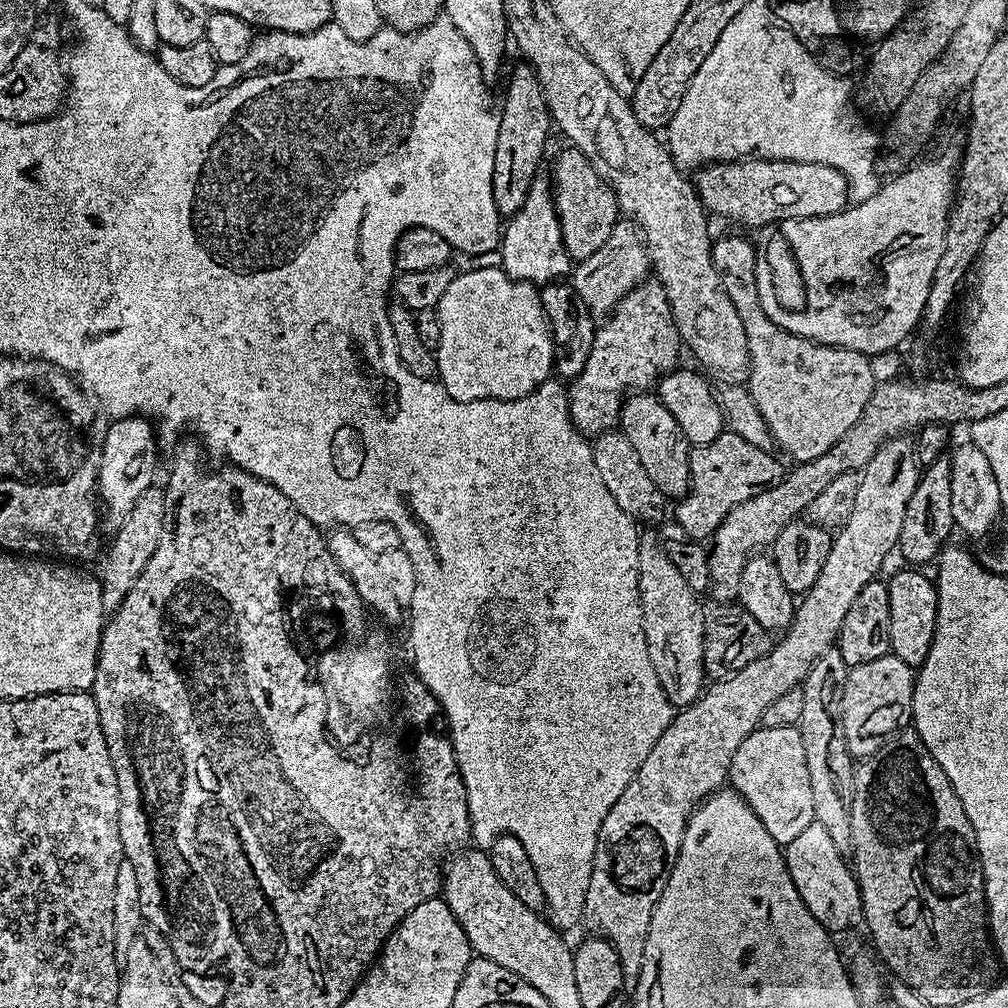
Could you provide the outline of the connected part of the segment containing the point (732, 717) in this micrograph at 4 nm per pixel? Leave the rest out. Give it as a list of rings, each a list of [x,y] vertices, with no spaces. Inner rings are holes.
[[[901,434],[887,440],[863,468],[858,498],[854,498],[854,510],[850,510],[842,527],[835,533],[826,554],[826,562],[814,586],[803,593],[802,599],[797,603],[792,623],[783,633],[784,641],[781,644],[780,641],[773,643],[764,657],[750,662],[731,675],[713,679],[695,702],[687,708],[679,709],[673,715],[670,726],[662,730],[662,738],[654,742],[654,750],[646,754],[646,762],[638,766],[626,790],[622,790],[618,802],[610,806],[598,830],[592,873],[584,899],[582,924],[583,927],[593,928],[597,937],[608,940],[614,950],[618,950],[625,985],[635,985],[640,977],[642,958],[646,954],[646,938],[650,934],[650,918],[654,918],[658,898],[662,898],[662,890],[674,870],[688,819],[692,817],[697,803],[725,787],[734,754],[738,754],[738,746],[742,746],[745,738],[761,727],[762,710],[766,710],[766,706],[770,706],[774,698],[786,694],[786,690],[794,690],[803,685],[810,666],[814,666],[817,658],[837,641],[840,627],[846,618],[846,610],[850,610],[854,598],[858,598],[858,590],[877,579],[879,572],[876,571],[883,566],[884,556],[890,555],[899,545],[906,502],[910,502],[910,494],[914,494],[914,486],[921,474],[921,469],[916,468],[918,457],[913,441],[908,439],[907,435]]]

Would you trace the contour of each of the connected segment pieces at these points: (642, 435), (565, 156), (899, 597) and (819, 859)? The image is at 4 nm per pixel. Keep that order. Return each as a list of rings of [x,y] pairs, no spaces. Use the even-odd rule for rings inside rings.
[[[632,394],[620,409],[619,427],[634,448],[646,470],[647,477],[666,498],[679,498],[688,495],[688,454],[690,441],[678,426],[670,410],[660,400],[659,395]]]
[[[567,145],[560,154],[553,201],[569,259],[579,262],[594,254],[606,242],[618,223],[620,211],[612,189],[594,172],[589,160],[576,147]]]
[[[912,566],[901,567],[901,572],[896,572],[892,577],[887,577],[888,594],[890,596],[890,626],[888,627],[888,643],[891,655],[902,658],[909,666],[916,670],[926,662],[930,654],[930,646],[936,629],[936,611],[938,610],[938,594],[933,577],[923,576],[923,571]]]
[[[813,823],[798,834],[788,844],[783,845],[784,865],[800,895],[806,910],[829,933],[837,934],[851,924],[859,925],[862,920],[860,911],[860,885],[856,883],[853,869],[845,853],[834,846],[830,834],[822,825]]]

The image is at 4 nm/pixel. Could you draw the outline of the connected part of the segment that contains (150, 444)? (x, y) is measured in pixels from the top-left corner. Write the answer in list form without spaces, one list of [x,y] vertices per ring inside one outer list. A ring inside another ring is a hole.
[[[122,416],[111,421],[108,433],[102,436],[102,456],[100,469],[96,479],[96,491],[99,503],[102,505],[102,528],[108,534],[115,534],[122,522],[130,515],[130,509],[138,503],[138,498],[146,494],[146,490],[153,487],[156,476],[156,432],[152,429],[153,421],[143,416]]]

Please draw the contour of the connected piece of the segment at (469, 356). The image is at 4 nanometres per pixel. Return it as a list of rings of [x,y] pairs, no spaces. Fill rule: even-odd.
[[[503,267],[476,268],[473,272],[463,272],[455,276],[446,286],[446,294],[436,304],[436,317],[440,323],[440,340],[434,345],[436,357],[436,371],[438,379],[450,394],[450,398],[461,400],[467,404],[472,400],[517,400],[523,396],[530,395],[540,384],[553,375],[554,365],[552,363],[552,326],[548,322],[548,315],[540,301],[540,293],[535,283],[526,280],[515,280],[504,273]]]

